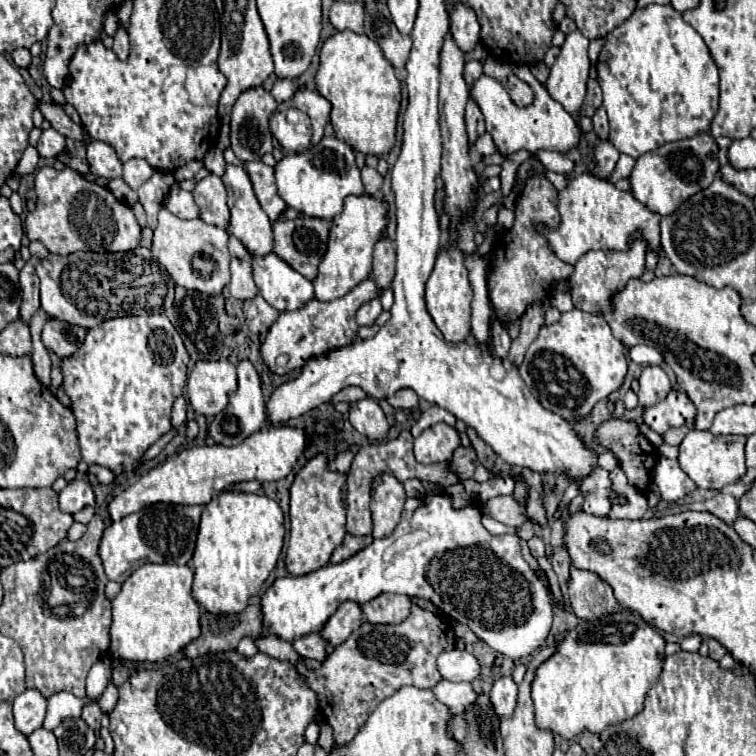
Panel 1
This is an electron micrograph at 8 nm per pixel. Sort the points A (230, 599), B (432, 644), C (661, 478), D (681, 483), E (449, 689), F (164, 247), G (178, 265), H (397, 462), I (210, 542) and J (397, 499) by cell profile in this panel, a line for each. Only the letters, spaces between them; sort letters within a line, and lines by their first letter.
A I
B
C D
E
F G
H
J

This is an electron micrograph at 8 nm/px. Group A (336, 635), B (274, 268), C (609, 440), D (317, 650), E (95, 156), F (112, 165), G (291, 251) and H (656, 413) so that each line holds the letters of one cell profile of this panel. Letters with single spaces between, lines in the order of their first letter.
A
B
C
D
E F
G
H

